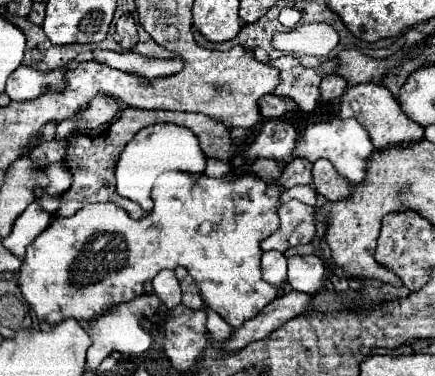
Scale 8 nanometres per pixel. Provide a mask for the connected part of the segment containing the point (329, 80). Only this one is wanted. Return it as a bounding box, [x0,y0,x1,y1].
[320,75,346,101]

